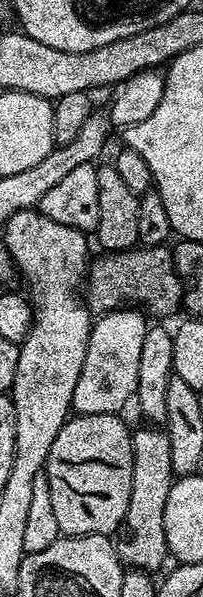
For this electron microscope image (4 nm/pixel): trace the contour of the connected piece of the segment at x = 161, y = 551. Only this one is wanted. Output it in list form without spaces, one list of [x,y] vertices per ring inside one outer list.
[[[143,425],[132,431],[132,456],[134,477],[130,481],[130,505],[126,505],[126,517],[115,536],[116,555],[125,568],[156,573],[169,558],[166,545],[166,497],[174,482],[170,461],[170,437],[167,430],[156,425]]]

